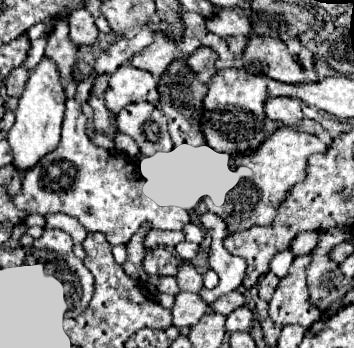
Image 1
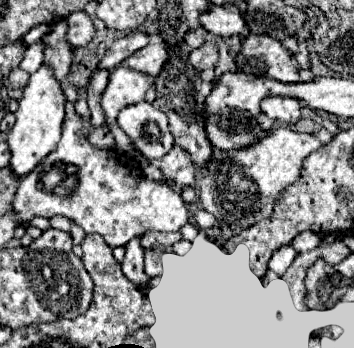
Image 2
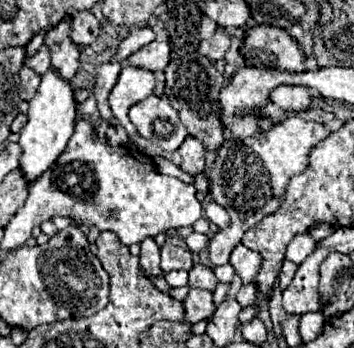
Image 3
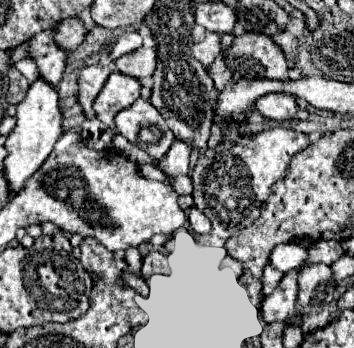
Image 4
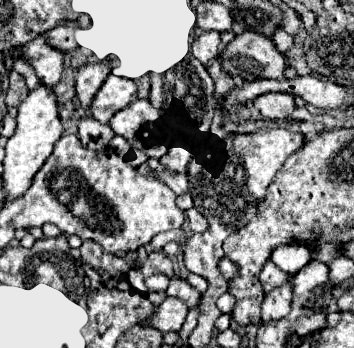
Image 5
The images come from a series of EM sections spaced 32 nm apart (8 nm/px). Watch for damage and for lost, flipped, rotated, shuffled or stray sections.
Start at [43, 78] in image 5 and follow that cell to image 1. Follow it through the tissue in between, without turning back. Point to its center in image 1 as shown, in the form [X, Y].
[59, 48]

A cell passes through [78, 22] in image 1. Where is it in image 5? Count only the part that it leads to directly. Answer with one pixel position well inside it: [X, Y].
[65, 37]

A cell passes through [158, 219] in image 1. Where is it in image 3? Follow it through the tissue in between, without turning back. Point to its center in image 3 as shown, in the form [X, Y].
[108, 187]

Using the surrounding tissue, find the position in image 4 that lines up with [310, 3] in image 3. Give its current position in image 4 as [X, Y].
[301, 13]

